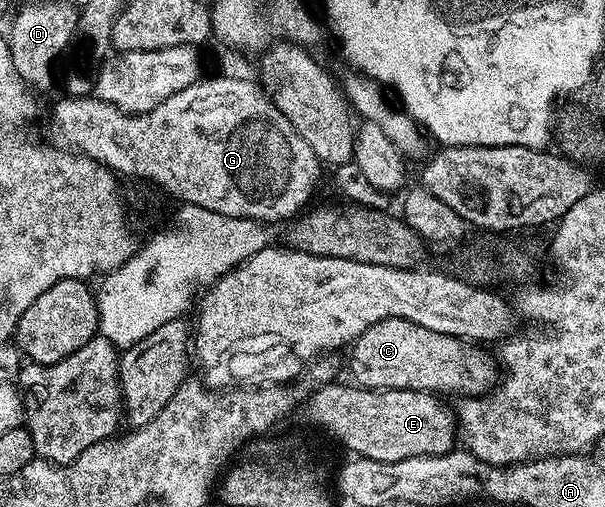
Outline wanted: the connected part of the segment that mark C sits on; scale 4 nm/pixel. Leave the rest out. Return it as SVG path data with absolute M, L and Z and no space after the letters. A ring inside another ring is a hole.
M392 317L367 327L367 331L363 331L363 335L353 342L348 350L349 373L354 377L350 378L362 389L420 389L434 395L454 393L457 399L479 397L488 394L499 381L498 362L494 354L492 357L485 349L488 348L463 341L460 337L427 331L427 327L419 327L419 323Z

